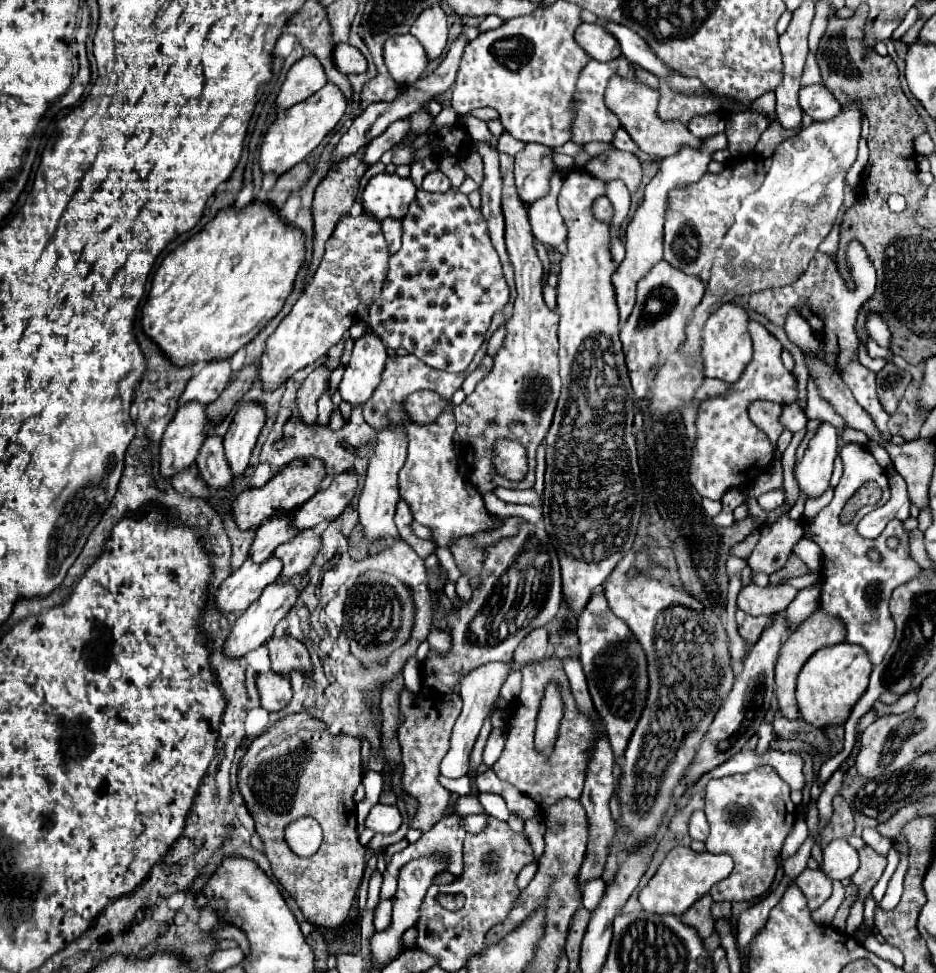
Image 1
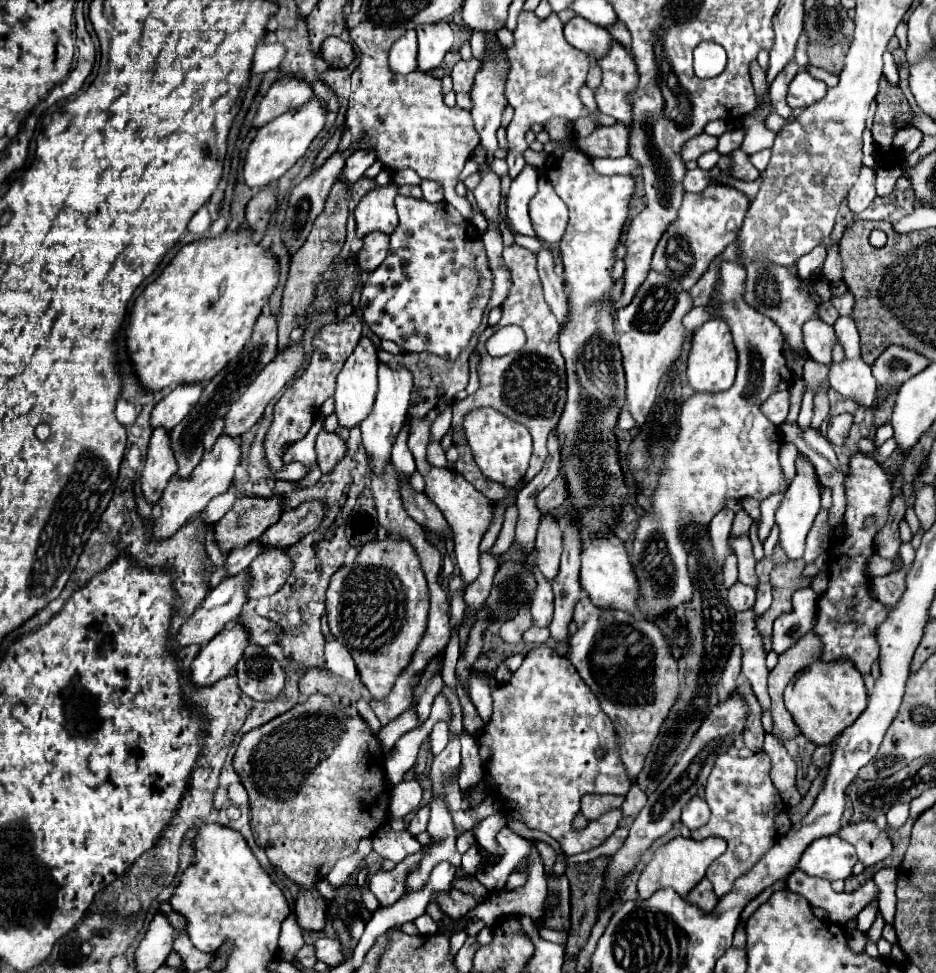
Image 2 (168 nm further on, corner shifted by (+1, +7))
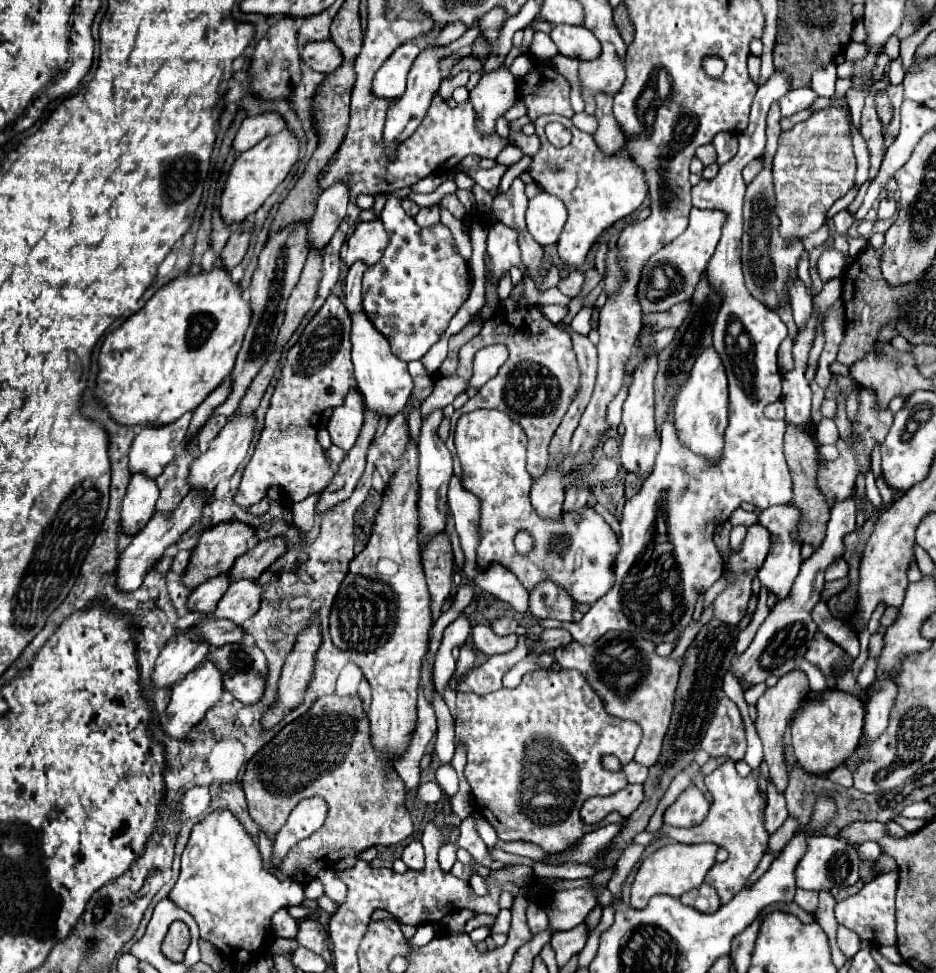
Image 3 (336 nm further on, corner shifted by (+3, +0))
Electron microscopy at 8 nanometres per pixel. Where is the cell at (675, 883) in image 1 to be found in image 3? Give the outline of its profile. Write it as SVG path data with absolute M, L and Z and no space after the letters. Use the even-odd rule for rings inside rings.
M668 843L664 847L660 847L658 851L654 851L652 855L648 855L636 877L634 877L634 883L632 883L632 907L636 909L642 909L648 905L650 897L654 895L672 895L672 897L680 897L682 893L694 889L694 887L700 887L706 873L710 871L710 867L716 863L714 857L716 857L716 851L718 847L714 843L698 843L698 845L680 845L680 843Z

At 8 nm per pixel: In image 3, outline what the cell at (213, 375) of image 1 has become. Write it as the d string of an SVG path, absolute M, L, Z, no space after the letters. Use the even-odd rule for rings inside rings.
M182 415L182 419L160 429L142 427L130 447L130 475L142 473L148 479L156 479L164 471L164 467L174 459L174 449L184 441L190 419L192 415Z

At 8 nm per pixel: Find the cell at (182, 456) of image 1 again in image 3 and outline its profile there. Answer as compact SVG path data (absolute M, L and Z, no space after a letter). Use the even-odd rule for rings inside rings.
M134 475L122 499L120 533L136 535L154 515L156 501L158 501L158 487L154 487L154 481Z

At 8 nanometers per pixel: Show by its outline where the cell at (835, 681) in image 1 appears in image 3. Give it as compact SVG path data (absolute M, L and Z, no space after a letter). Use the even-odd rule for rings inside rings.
M826 691L826 699L822 699L822 703L804 701L790 721L796 763L800 763L800 767L810 775L828 775L854 753L854 747L858 747L862 735L862 727L864 707L860 699L844 691Z

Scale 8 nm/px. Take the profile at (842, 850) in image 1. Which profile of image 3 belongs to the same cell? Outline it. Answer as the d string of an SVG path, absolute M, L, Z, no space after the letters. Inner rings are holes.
M812 835L806 841L806 853L796 865L796 885L808 891L822 891L834 887L850 887L858 881L858 853L856 847L844 839L830 835Z

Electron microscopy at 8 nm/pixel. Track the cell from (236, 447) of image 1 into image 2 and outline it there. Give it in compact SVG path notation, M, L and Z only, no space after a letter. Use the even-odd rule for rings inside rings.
M222 434L218 442L214 444L212 452L204 452L200 464L192 470L188 478L180 478L178 474L174 474L158 504L162 508L162 514L154 520L154 536L156 538L172 536L182 524L188 522L188 518L204 512L204 508L208 506L212 498L224 494L232 484L232 476L234 476L236 466L240 464L240 458L242 458L242 440Z

